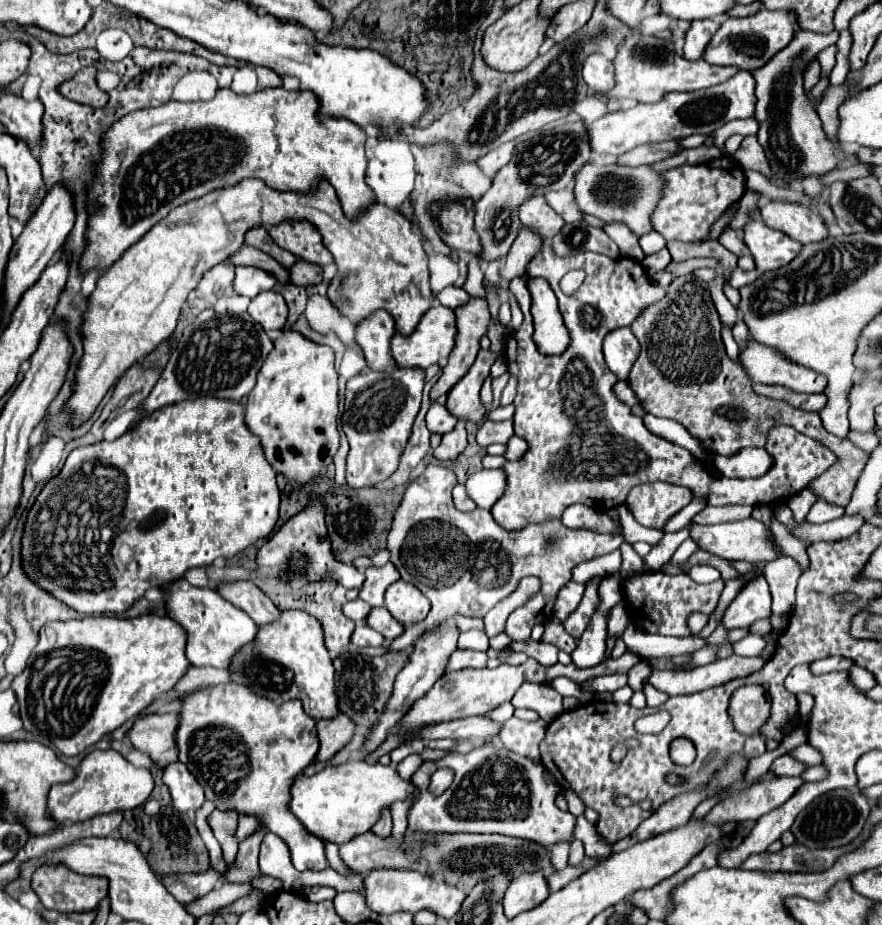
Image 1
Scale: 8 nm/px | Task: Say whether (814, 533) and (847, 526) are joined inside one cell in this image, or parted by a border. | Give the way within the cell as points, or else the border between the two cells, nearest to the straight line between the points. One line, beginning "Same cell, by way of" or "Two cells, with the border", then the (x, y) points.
Same cell, by way of (830, 532)

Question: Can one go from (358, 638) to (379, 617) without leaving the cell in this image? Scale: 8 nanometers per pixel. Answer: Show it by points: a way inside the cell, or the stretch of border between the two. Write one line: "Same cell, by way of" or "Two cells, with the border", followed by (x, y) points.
Two cells, with the border (364, 623), (371, 627), (371, 629), (374, 629), (376, 632), (379, 632), (381, 635), (383, 635), (388, 644)

